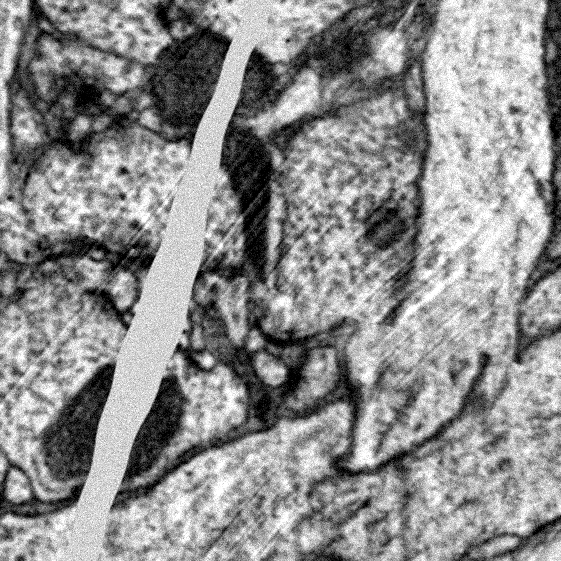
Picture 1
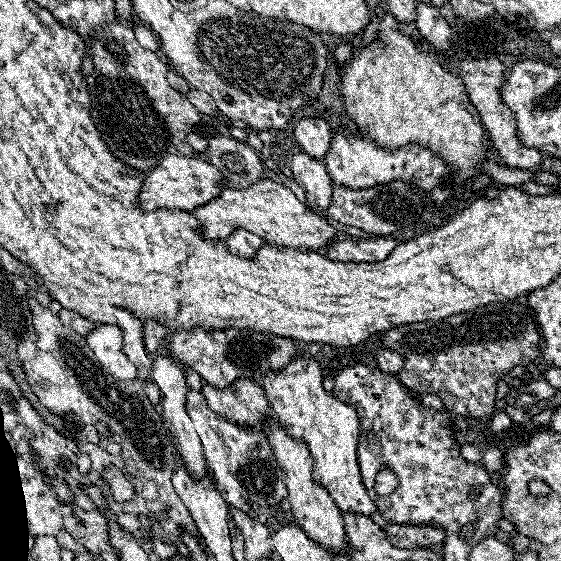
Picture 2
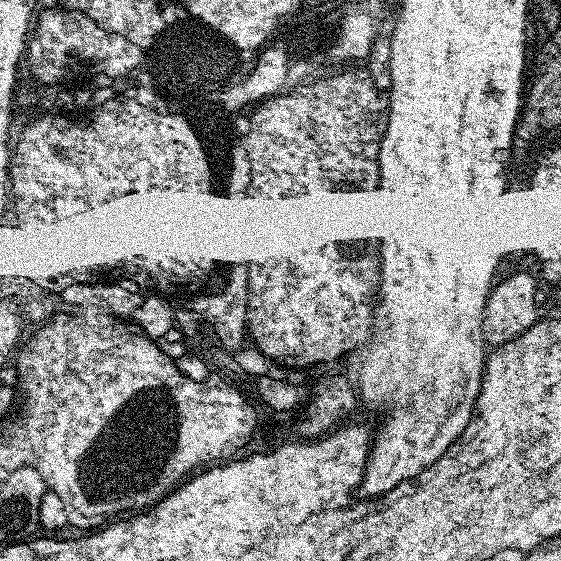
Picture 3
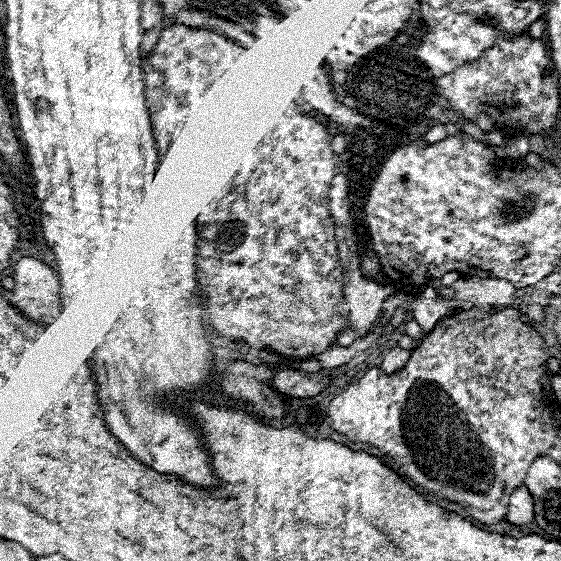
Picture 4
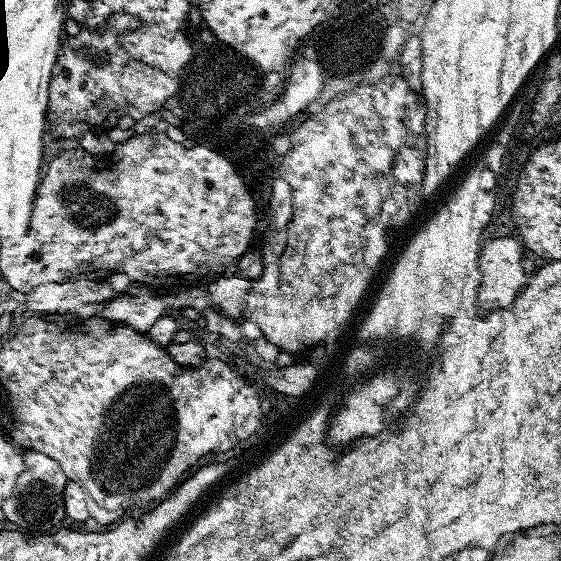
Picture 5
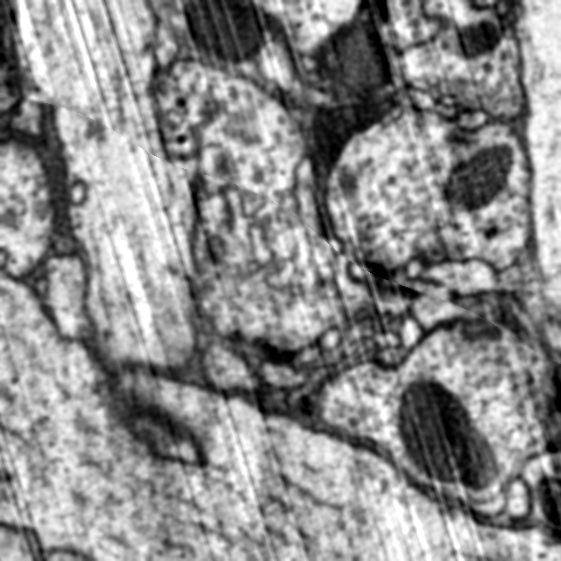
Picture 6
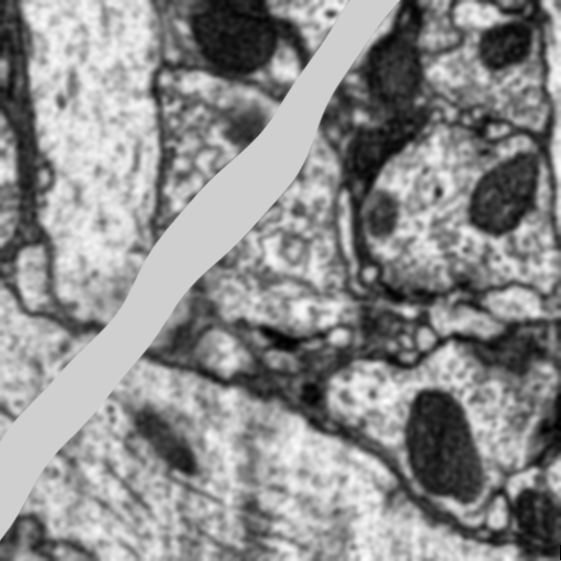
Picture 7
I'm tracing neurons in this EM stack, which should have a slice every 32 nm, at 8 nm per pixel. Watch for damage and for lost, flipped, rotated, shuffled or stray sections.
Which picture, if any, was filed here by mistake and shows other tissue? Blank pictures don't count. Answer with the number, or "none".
2

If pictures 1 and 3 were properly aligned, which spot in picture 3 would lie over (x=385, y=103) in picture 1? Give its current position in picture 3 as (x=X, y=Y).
(x=348, y=87)

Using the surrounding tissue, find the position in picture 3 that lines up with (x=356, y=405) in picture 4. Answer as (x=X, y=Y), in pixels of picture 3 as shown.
(x=229, y=414)

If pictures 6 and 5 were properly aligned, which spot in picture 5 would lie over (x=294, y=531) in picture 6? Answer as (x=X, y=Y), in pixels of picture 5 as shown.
(x=235, y=519)

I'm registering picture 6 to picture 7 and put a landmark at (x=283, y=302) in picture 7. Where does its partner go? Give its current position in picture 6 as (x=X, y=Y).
(x=275, y=308)

